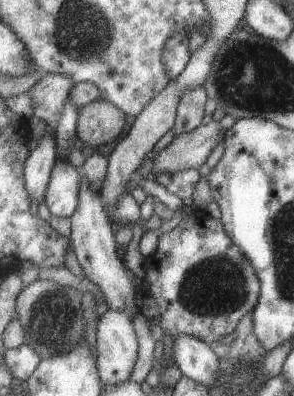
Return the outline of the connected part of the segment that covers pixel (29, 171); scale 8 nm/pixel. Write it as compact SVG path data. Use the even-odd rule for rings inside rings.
M49 132L37 140L39 141L39 145L28 156L24 168L25 190L28 193L28 197L35 204L44 202L50 170L58 159L54 144L55 139Z

